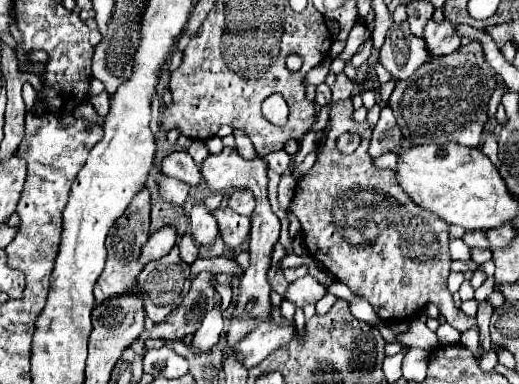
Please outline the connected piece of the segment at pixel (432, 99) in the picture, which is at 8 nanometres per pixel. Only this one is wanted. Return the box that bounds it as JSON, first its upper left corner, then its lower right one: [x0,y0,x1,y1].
[390,41,496,147]

